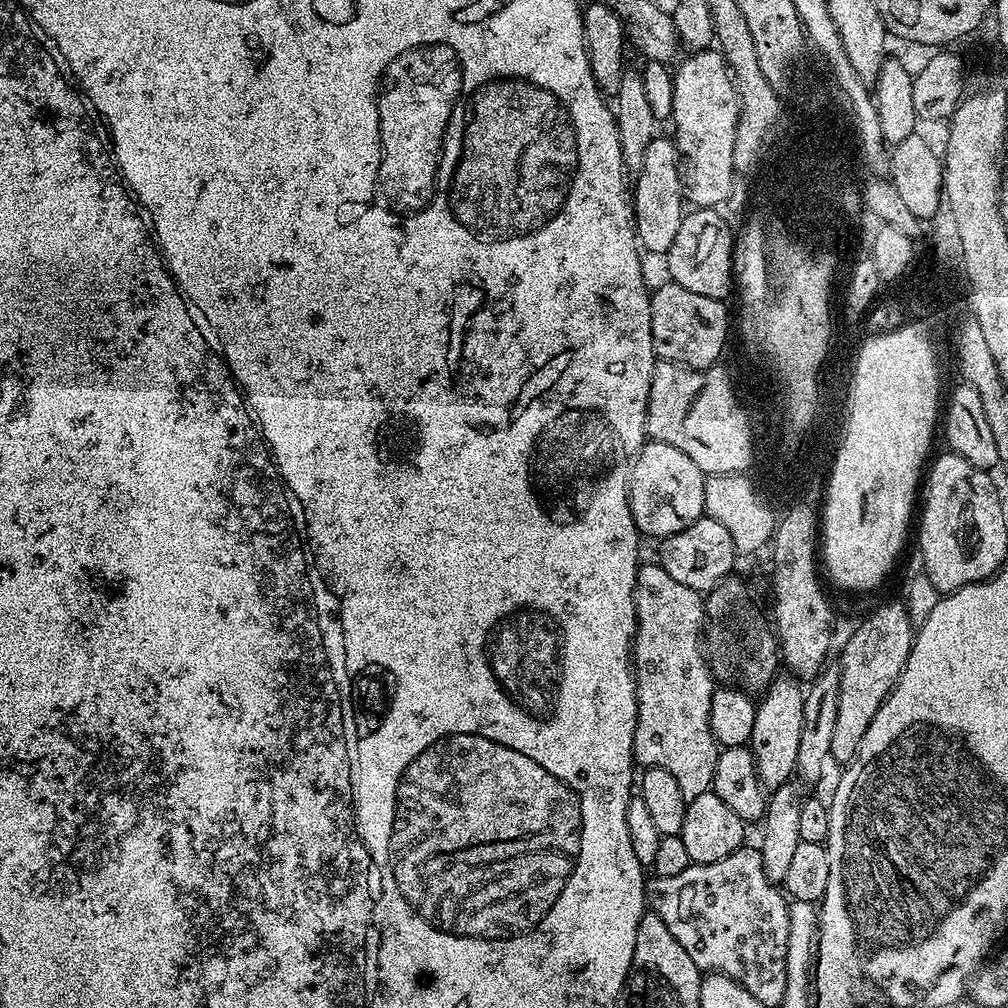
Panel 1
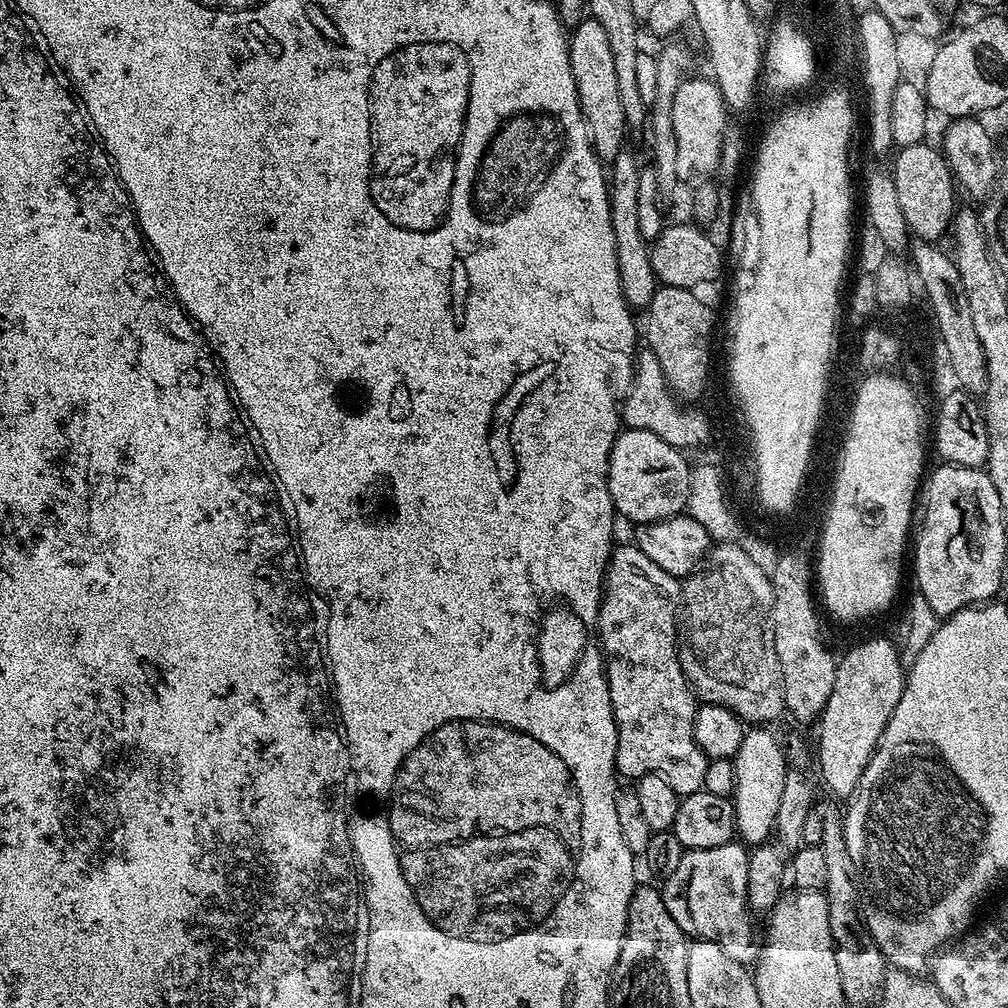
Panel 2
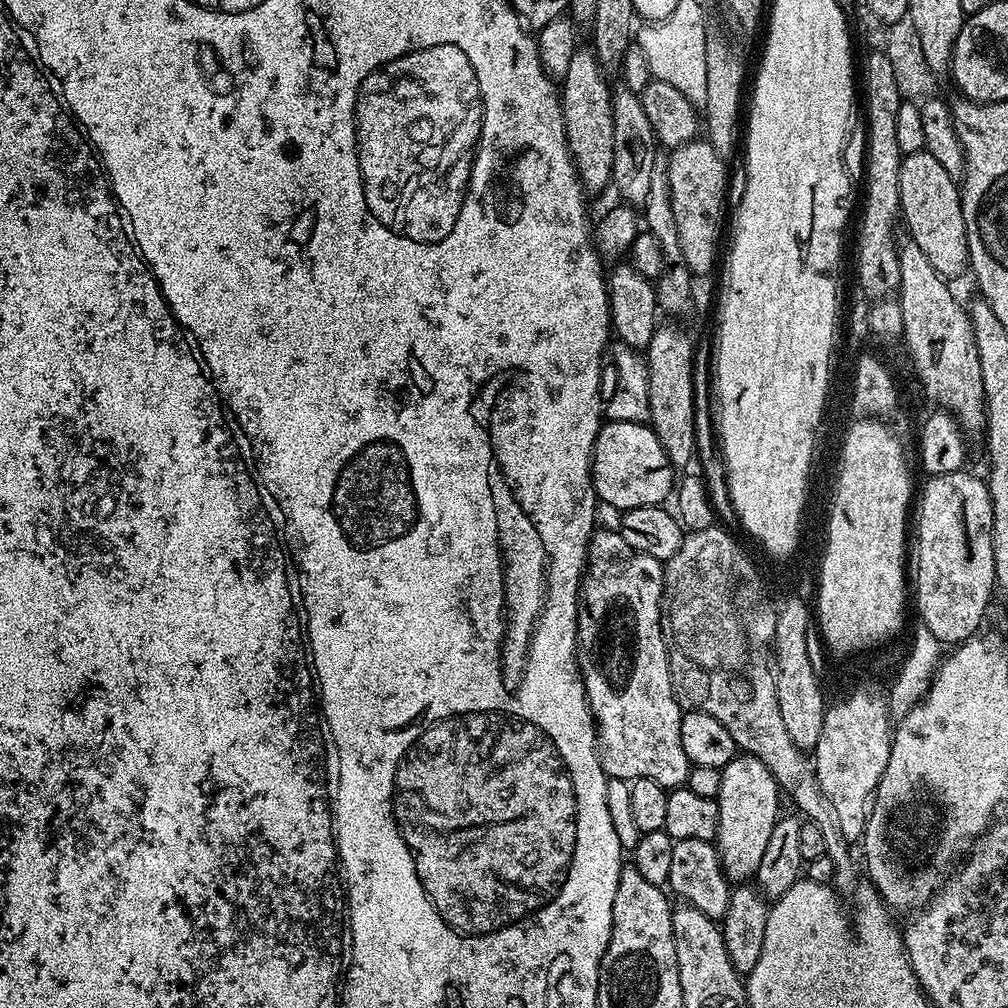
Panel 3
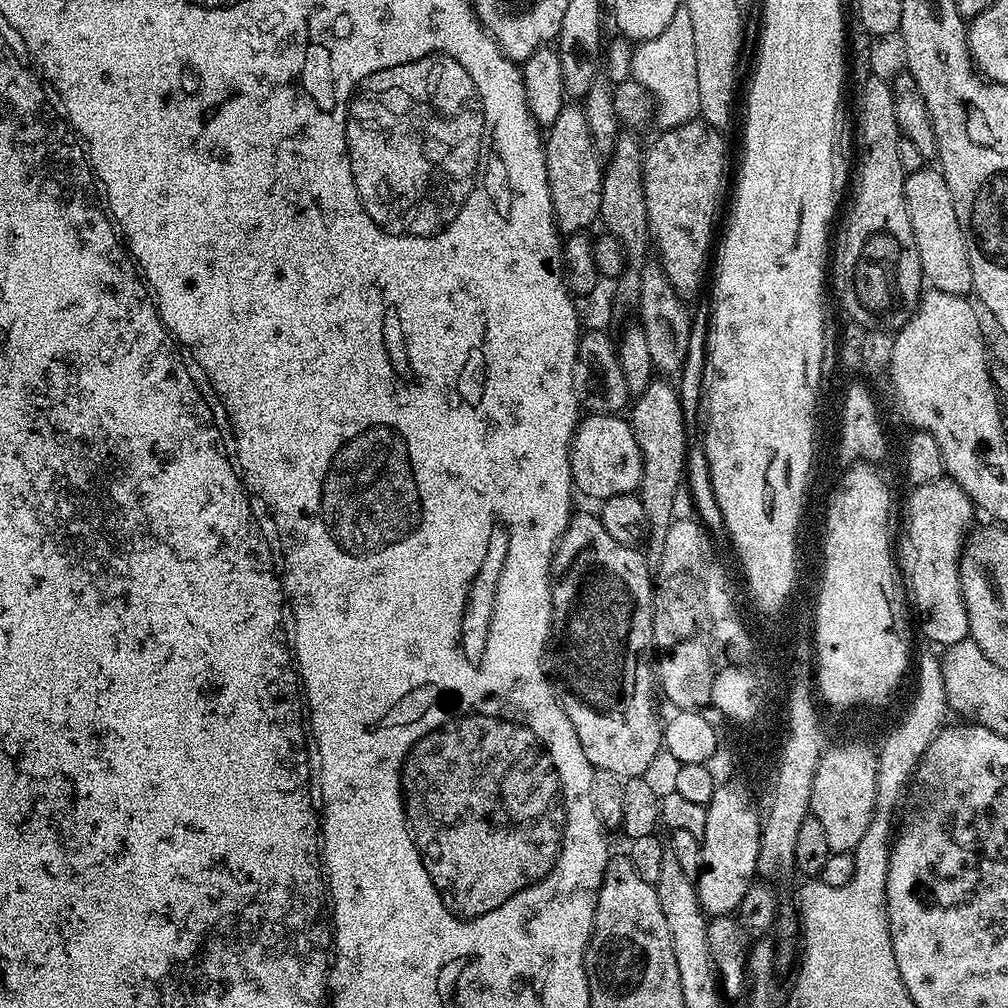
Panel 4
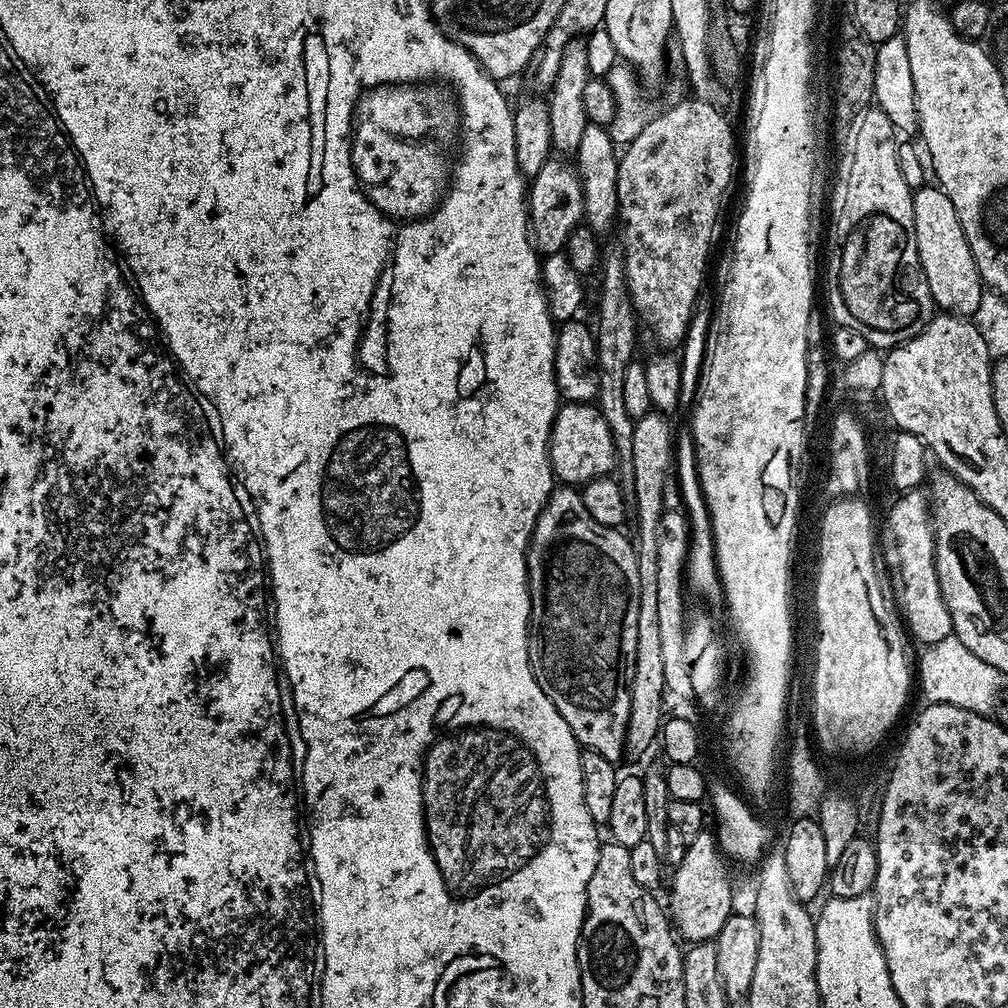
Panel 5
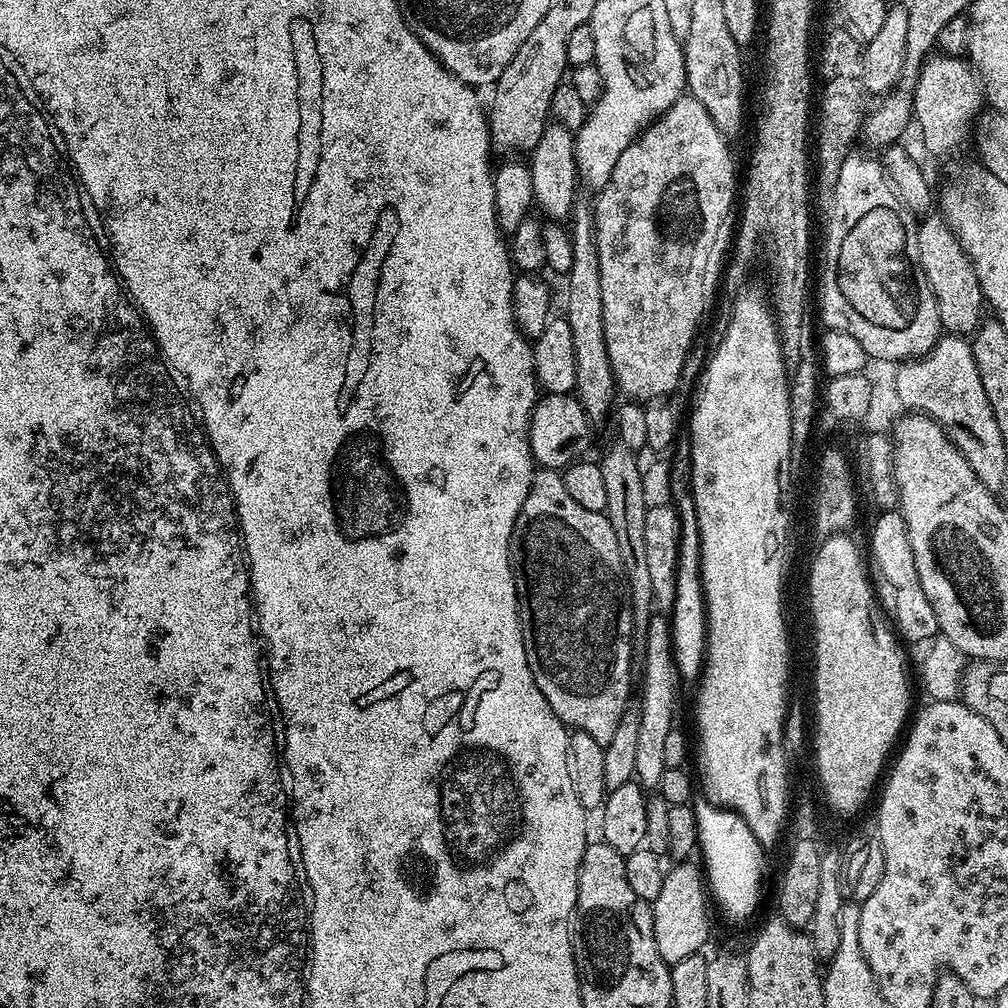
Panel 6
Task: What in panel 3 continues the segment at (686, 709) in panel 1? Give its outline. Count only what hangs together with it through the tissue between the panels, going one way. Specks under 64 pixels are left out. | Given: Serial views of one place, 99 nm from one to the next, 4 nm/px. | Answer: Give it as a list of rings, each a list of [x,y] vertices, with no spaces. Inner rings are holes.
[[[593,531],[592,540],[588,543],[588,559],[584,566],[584,577],[580,579],[580,609],[576,619],[576,663],[580,679],[584,681],[584,689],[588,695],[588,705],[592,711],[592,719],[596,722],[596,753],[600,759],[604,773],[609,779],[627,780],[648,777],[657,780],[666,790],[683,787],[689,776],[692,765],[686,758],[686,750],[682,750],[682,709],[676,700],[676,691],[672,685],[668,651],[664,645],[664,635],[660,629],[660,599],[664,589],[664,564],[650,558],[650,554],[642,554],[623,540],[619,531]]]

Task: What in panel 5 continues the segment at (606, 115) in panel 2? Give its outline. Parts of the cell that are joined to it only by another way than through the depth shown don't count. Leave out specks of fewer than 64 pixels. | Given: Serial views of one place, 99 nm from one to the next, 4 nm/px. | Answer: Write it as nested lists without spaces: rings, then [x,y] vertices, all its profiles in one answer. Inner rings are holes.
[[[549,158],[542,166],[542,170],[538,170],[538,174],[531,177],[530,187],[526,192],[528,202],[528,227],[530,229],[532,243],[537,253],[543,254],[548,258],[551,258],[555,252],[565,251],[568,236],[584,220],[584,195],[582,194],[580,173],[576,171],[575,167],[569,161],[567,164],[564,160],[567,159]]]

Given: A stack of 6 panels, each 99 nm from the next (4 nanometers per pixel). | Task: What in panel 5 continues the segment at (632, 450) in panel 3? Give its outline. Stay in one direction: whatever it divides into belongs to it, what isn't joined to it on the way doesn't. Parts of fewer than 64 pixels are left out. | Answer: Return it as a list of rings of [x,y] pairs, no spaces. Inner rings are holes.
[[[592,402],[561,403],[552,423],[548,443],[548,457],[552,463],[552,475],[568,486],[583,486],[590,480],[609,475],[617,467],[614,438],[603,414]]]

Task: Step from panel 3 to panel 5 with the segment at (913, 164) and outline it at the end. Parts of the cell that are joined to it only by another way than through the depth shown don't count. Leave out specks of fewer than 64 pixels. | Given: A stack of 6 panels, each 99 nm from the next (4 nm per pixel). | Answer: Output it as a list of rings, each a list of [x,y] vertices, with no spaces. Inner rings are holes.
[[[925,186],[913,191],[912,205],[918,258],[926,274],[926,286],[930,286],[933,305],[947,315],[972,318],[986,291],[986,285],[978,274],[970,242],[966,242],[966,234],[962,234],[962,222],[958,222],[954,202],[946,198],[939,186]]]

